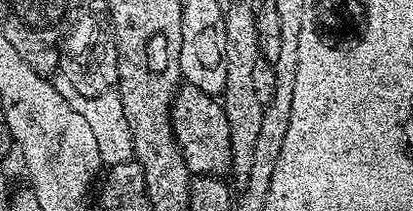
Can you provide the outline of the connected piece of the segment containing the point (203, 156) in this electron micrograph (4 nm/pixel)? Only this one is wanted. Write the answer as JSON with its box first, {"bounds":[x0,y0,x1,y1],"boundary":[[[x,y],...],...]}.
{"bounds":[171,87,233,177],"boundary":[[[178,87],[171,105],[171,129],[175,133],[175,141],[183,153],[190,176],[225,177],[230,174],[233,165],[231,127],[227,125],[225,108],[214,96],[197,87]]]}

